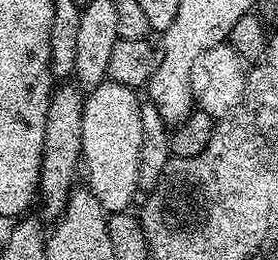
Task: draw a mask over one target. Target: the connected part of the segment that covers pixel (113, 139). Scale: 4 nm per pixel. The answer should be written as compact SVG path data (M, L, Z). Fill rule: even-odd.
M108 78L85 96L81 158L84 171L89 171L87 187L95 194L95 198L99 198L99 206L103 206L103 210L107 214L126 211L130 207L129 203L132 202L133 195L138 195L139 192L137 186L139 182L139 145L143 139L143 129L139 123L139 110L143 100L142 97L137 96L140 95L134 89Z

